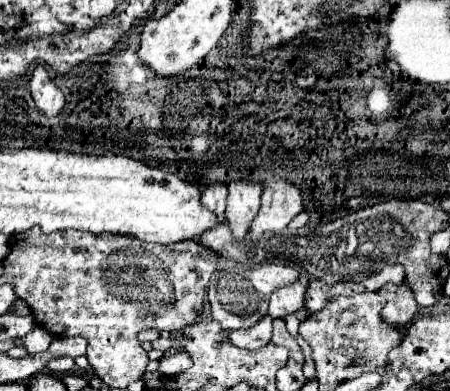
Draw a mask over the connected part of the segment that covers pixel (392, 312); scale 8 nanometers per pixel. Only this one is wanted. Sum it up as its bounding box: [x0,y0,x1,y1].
[378,283,418,327]

